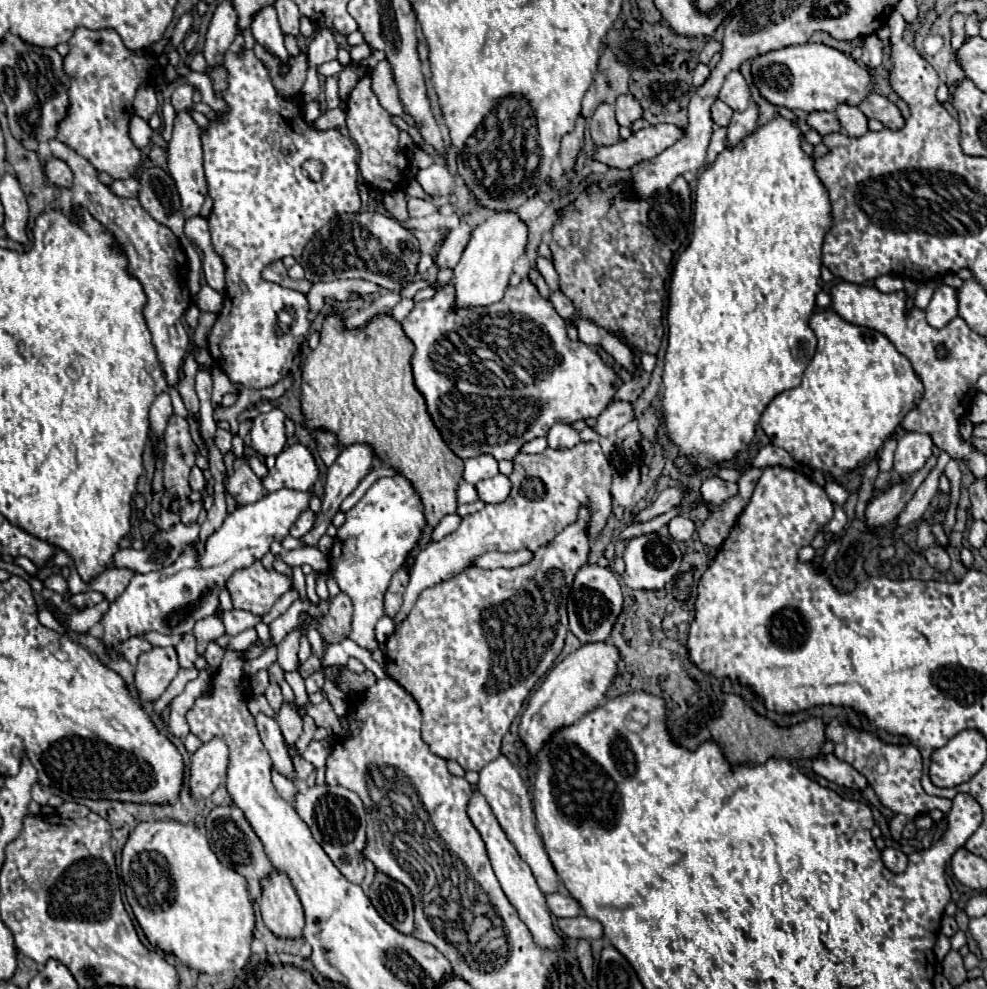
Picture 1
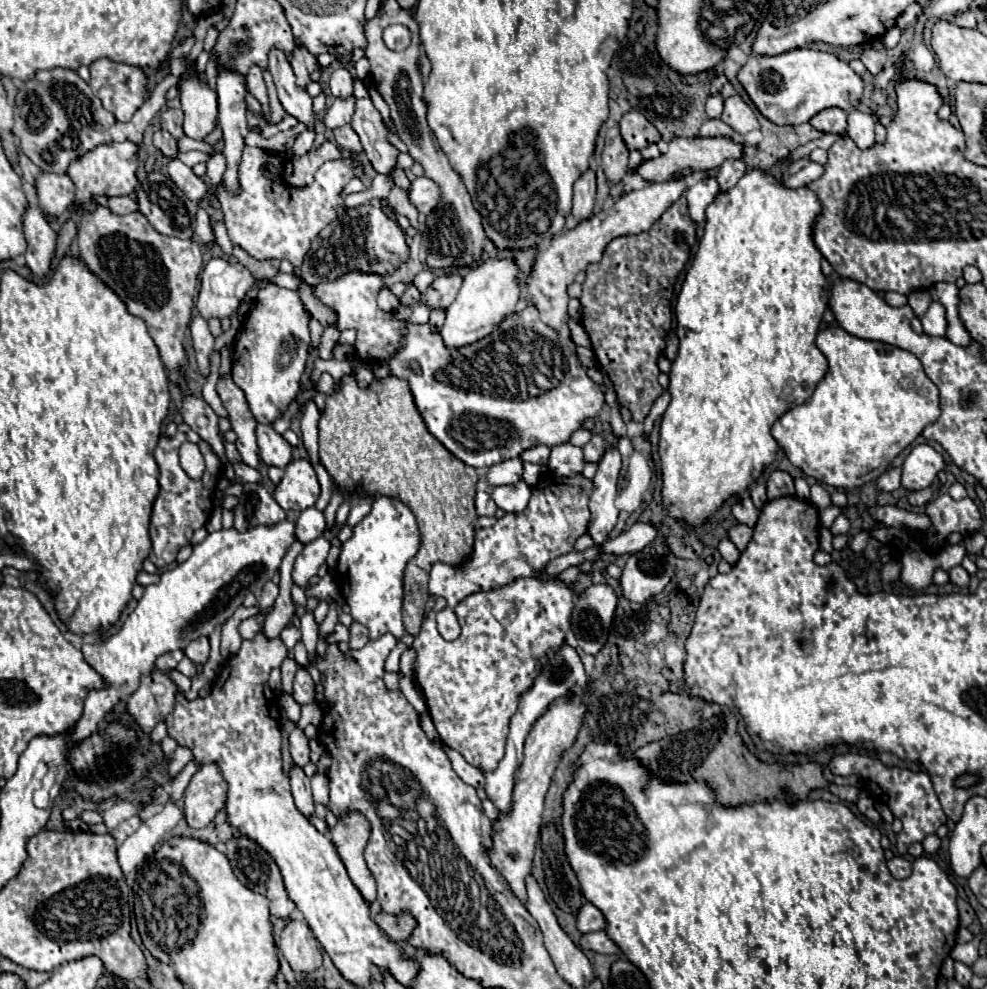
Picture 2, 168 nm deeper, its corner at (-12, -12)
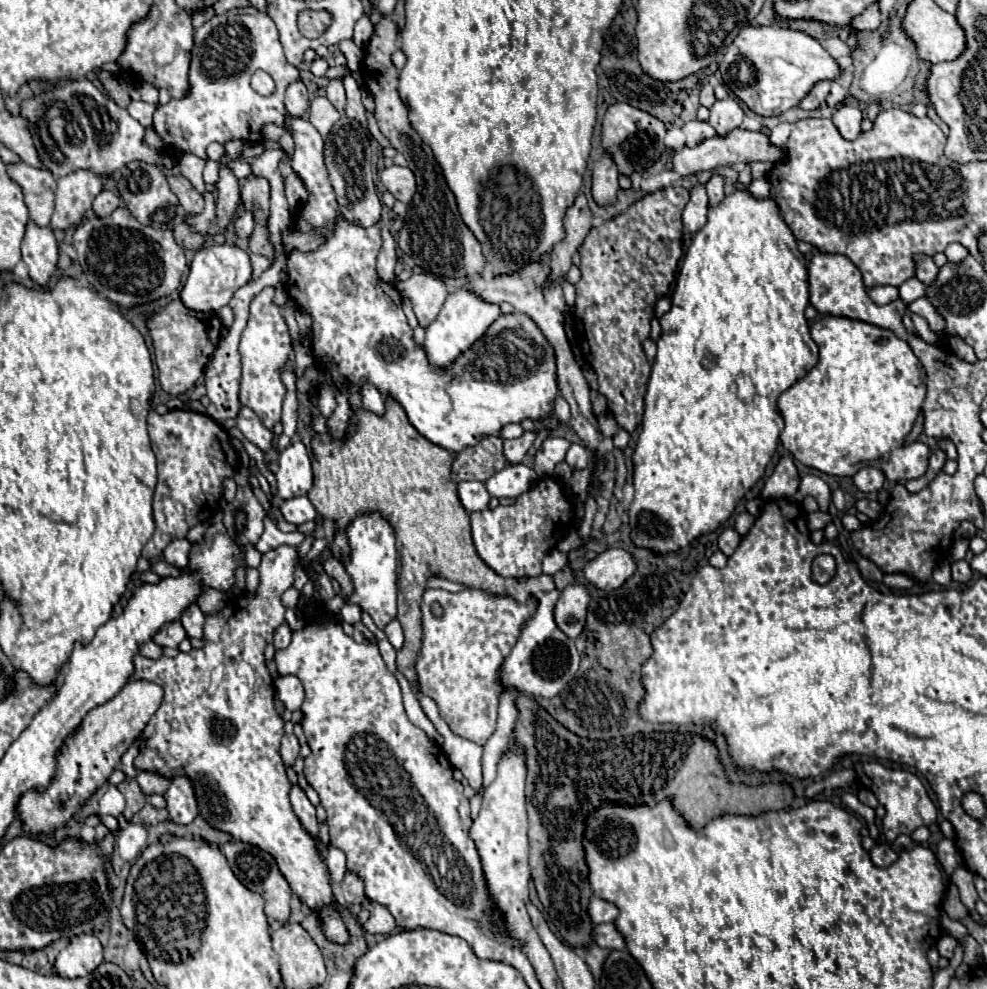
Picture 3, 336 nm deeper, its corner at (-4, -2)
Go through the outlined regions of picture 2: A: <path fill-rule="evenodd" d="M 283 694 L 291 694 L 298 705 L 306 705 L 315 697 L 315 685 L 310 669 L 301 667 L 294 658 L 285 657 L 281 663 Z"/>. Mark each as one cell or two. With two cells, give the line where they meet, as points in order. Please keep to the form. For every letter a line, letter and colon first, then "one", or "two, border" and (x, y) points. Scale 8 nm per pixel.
A: two, border (300, 666), (295, 672), (292, 681), (291, 694)

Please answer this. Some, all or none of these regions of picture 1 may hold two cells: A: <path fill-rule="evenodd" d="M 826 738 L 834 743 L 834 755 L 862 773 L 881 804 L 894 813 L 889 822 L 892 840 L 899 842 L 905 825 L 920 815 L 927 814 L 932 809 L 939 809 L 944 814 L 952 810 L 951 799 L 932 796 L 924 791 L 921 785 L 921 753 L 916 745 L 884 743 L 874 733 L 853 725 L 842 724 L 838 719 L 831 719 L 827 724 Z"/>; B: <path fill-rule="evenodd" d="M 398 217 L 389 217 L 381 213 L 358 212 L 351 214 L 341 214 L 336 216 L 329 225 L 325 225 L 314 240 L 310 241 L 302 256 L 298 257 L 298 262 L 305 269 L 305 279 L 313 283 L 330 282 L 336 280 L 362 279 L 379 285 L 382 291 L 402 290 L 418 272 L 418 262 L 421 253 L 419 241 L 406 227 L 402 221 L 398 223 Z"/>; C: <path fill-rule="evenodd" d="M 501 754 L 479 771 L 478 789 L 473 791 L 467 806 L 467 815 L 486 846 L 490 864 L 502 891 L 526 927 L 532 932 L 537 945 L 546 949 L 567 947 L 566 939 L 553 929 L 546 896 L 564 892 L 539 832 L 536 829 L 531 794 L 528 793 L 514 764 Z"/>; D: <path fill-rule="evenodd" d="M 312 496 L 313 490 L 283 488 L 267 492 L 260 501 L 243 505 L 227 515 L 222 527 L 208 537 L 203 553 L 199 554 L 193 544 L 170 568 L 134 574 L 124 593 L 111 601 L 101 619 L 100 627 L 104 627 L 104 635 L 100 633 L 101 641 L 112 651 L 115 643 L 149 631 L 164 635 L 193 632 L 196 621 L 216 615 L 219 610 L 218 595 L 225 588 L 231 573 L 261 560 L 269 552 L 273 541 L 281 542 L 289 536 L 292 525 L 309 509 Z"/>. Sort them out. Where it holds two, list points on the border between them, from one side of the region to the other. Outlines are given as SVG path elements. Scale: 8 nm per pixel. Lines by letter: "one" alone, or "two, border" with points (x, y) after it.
A: one
B: one
C: two, border (478, 792), (487, 802), (517, 854), (529, 866), (537, 887), (545, 896)
D: one

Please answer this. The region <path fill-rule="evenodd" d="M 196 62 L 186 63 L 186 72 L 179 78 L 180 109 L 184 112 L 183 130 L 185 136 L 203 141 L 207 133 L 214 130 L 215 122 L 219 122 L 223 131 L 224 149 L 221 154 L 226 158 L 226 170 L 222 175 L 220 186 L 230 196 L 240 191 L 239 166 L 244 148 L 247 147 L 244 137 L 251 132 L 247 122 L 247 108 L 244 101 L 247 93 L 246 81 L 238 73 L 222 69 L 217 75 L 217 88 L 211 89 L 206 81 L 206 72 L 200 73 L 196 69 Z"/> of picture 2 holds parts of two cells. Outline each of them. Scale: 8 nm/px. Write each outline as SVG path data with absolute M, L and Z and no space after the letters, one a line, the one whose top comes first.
M196 62L186 63L186 72L179 78L179 108L184 112L185 136L203 141L217 122L218 97L206 81L206 72L200 73L196 68Z
M228 69L220 70L217 77L217 88L215 90L218 97L217 122L219 122L223 131L224 149L222 149L221 154L226 158L226 170L222 175L220 186L230 196L234 196L240 191L239 166L244 148L247 147L244 137L251 132L250 126L246 123L247 108L244 101L247 86L242 76L238 75L238 73L228 71Z

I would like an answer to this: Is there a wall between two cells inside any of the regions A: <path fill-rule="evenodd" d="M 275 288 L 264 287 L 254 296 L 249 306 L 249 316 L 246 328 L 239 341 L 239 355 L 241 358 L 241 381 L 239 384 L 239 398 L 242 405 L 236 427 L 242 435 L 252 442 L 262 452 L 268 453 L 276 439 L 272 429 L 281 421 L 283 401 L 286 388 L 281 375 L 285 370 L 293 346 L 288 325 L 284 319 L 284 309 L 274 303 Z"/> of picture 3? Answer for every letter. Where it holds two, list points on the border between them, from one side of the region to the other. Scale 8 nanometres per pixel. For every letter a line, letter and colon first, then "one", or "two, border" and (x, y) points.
A: two, border (242, 406), (247, 406), (271, 430)

